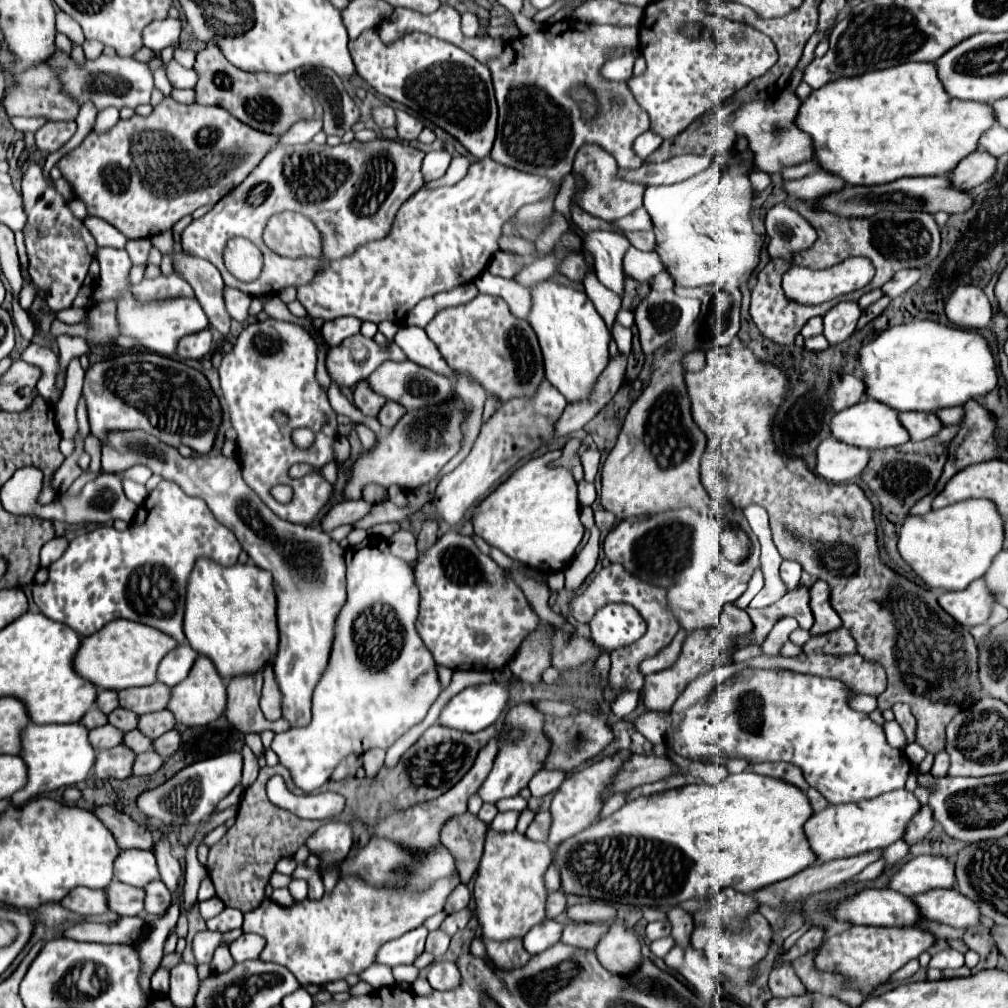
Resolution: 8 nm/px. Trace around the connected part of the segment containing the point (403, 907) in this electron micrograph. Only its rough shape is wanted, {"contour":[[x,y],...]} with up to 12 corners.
{"contour":[[458,873],[422,891],[346,875],[322,899],[264,899],[242,931],[302,987],[368,969],[440,913]]}

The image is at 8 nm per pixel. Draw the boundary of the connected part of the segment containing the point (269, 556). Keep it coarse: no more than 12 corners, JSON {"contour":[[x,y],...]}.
{"contour":[[112,433],[102,473],[146,463],[204,499],[272,573],[282,717],[308,725],[346,603],[344,549],[274,515],[236,459]]}

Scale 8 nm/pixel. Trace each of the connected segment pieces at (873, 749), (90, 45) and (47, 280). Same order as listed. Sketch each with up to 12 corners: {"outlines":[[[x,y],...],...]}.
{"outlines":[[[748,667],[686,709],[676,755],[792,763],[828,803],[910,761],[840,679]],[[84,41],[86,59],[98,59],[104,45],[98,41]],[[40,161],[22,197],[30,277],[68,309],[98,249]]]}

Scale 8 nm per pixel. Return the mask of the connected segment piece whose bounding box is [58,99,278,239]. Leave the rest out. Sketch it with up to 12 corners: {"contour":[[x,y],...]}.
{"contour":[[164,99],[58,161],[128,239],[218,203],[278,137]]}

